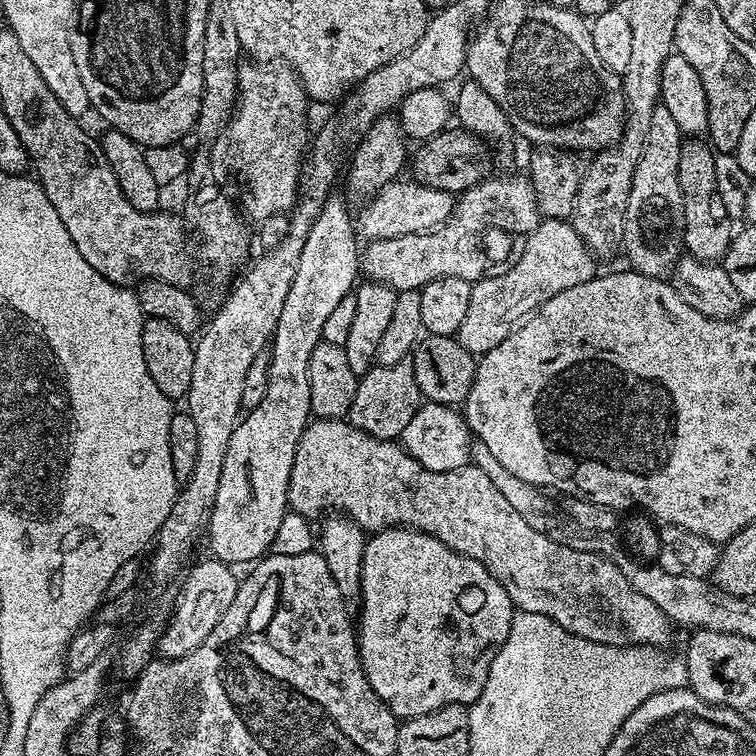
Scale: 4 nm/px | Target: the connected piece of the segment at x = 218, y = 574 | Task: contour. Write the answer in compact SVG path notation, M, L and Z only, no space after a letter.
M197 559L187 569L183 577L184 585L176 596L176 605L171 605L170 615L163 625L158 645L159 655L165 660L182 658L190 654L190 650L198 650L198 646L206 642L210 630L214 630L214 626L222 622L222 614L226 614L230 602L234 602L234 594L238 587L238 576L232 573L235 571L222 560L207 559Z

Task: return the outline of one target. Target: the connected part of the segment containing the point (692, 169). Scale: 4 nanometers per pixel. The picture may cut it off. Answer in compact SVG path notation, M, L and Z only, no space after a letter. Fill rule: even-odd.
M700 138L685 139L678 154L678 186L682 190L684 211L683 247L687 255L709 262L723 261L734 235L733 217L728 215L726 206L722 206L722 198L718 194L716 157L717 153Z

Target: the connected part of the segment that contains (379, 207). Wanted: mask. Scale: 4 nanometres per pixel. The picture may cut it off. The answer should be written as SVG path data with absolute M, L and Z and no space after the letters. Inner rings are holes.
M397 178L367 201L368 208L358 212L358 232L365 241L398 238L402 234L431 232L448 220L454 207L453 193L431 188L411 179Z

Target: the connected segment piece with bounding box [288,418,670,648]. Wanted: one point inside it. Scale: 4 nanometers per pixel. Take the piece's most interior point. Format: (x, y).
(377, 483)

